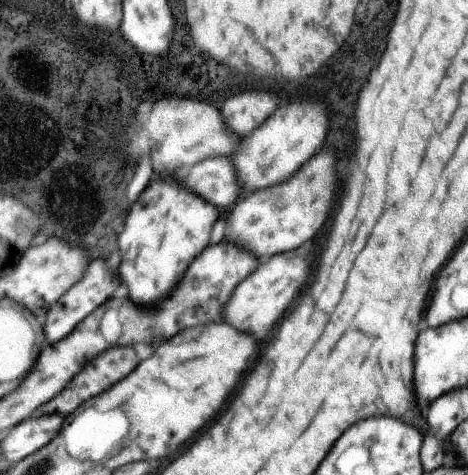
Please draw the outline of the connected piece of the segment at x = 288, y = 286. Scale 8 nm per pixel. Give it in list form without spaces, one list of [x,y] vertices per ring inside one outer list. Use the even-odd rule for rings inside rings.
[[[301,245],[297,249],[291,249],[287,253],[271,255],[255,267],[253,273],[249,273],[243,281],[235,285],[227,301],[225,309],[225,321],[233,325],[239,331],[249,333],[255,339],[263,339],[271,333],[273,325],[283,317],[283,311],[293,301],[301,285],[307,281],[307,275],[311,271],[311,247]]]

